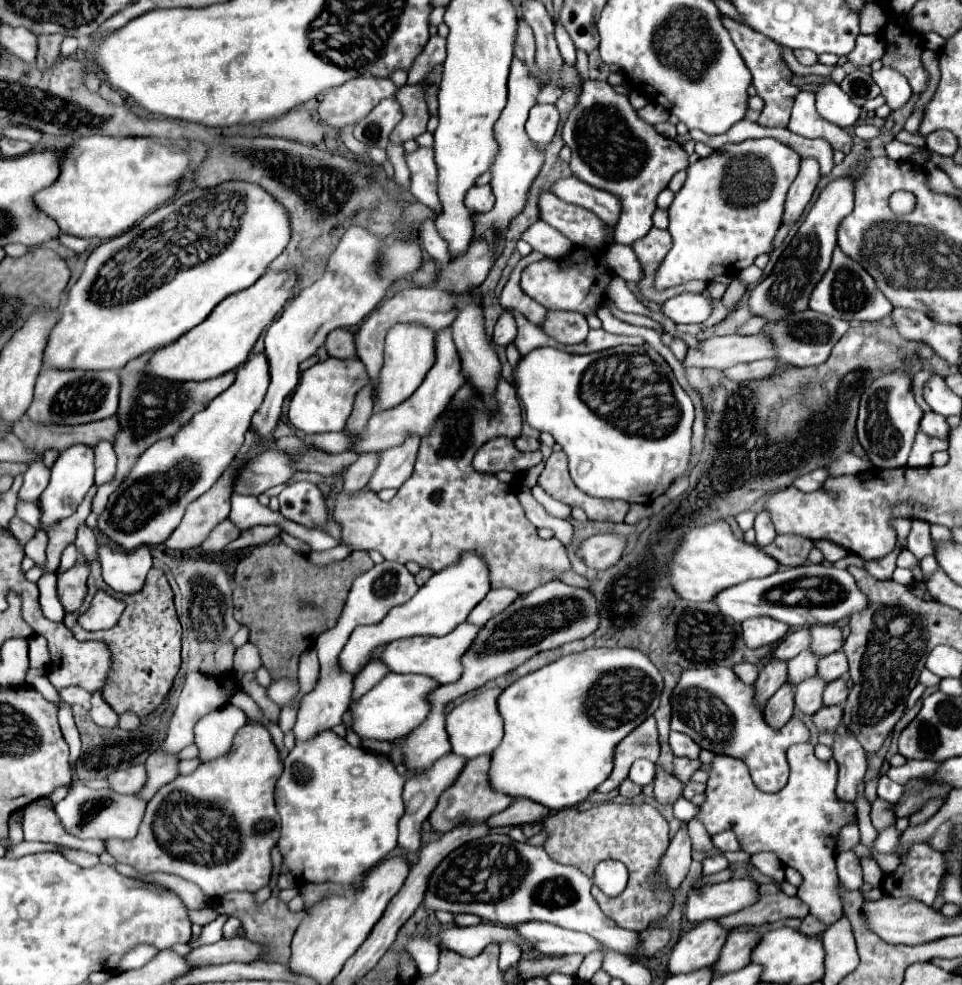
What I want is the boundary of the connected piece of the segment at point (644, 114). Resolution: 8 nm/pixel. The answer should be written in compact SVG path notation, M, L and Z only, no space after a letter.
M644 106L642 110L638 110L638 116L644 120L644 122L650 122L650 124L658 124L658 122L666 122L668 120L668 114L662 116L662 106Z

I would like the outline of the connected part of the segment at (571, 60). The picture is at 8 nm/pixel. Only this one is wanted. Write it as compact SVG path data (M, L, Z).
M556 20L556 42L558 42L558 48L560 48L560 54L562 54L564 62L574 66L576 64L576 48L574 48L568 32L560 26L558 20Z

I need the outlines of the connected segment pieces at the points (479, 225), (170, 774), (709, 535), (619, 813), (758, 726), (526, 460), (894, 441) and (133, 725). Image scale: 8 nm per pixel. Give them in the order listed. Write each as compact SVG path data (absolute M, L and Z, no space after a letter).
M514 58L512 68L510 68L510 78L508 78L508 104L502 110L500 118L496 120L494 132L496 132L496 142L498 142L498 154L490 166L490 186L496 196L496 204L488 214L474 214L474 240L496 240L504 236L504 232L510 228L510 222L524 210L526 200L528 200L528 190L534 182L534 178L542 170L544 154L524 132L524 124L528 118L530 108L536 104L536 92L538 92L538 82L532 78L528 66L524 66L522 60Z
M152 752L148 760L144 762L146 766L146 786L140 790L140 798L146 802L152 800L152 796L168 782L172 782L178 772L176 772L178 758L174 754L162 754L162 752Z
M718 520L714 524L706 524L686 532L684 542L674 552L670 564L670 582L678 596L684 600L712 602L716 594L720 594L720 590L726 590L728 586L736 586L750 578L764 578L778 568L780 564L770 554L764 554L764 550L754 544L738 540L732 528L724 520Z
M600 804L590 810L578 812L576 808L564 808L544 820L544 830L550 832L544 842L548 856L562 864L578 866L588 878L592 878L594 868L602 860L620 860L628 868L628 886L618 896L606 896L598 886L592 886L592 896L600 910L612 918L620 928L640 932L652 922L668 914L672 906L672 892L652 890L650 878L656 872L660 856L668 848L668 822L650 804Z
M692 668L684 670L678 684L672 690L672 722L670 728L688 734L702 748L714 754L728 754L740 758L750 768L754 784L764 792L778 792L788 782L786 750L796 742L808 742L810 732L798 720L792 718L780 730L770 728L764 722L762 712L754 706L752 686L736 678L730 668Z
M494 438L486 442L474 456L474 468L480 472L498 472L498 470L508 470L508 472L524 472L532 466L536 466L542 460L542 452L520 452L514 448L510 438Z
M890 372L876 378L862 394L860 416L856 424L858 440L866 450L866 456L876 468L900 468L906 466L920 418L924 412L912 398L912 374L910 372Z
M124 712L118 718L118 726L124 728L124 730L136 730L140 726L140 718L136 714L132 714L132 712Z

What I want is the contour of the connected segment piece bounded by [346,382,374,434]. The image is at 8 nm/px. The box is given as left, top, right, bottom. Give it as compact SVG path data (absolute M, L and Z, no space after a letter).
M368 382L364 388L360 388L360 392L356 394L356 400L354 400L354 410L348 418L348 424L346 424L346 430L350 434L360 434L368 422L368 418L372 416L372 384Z

